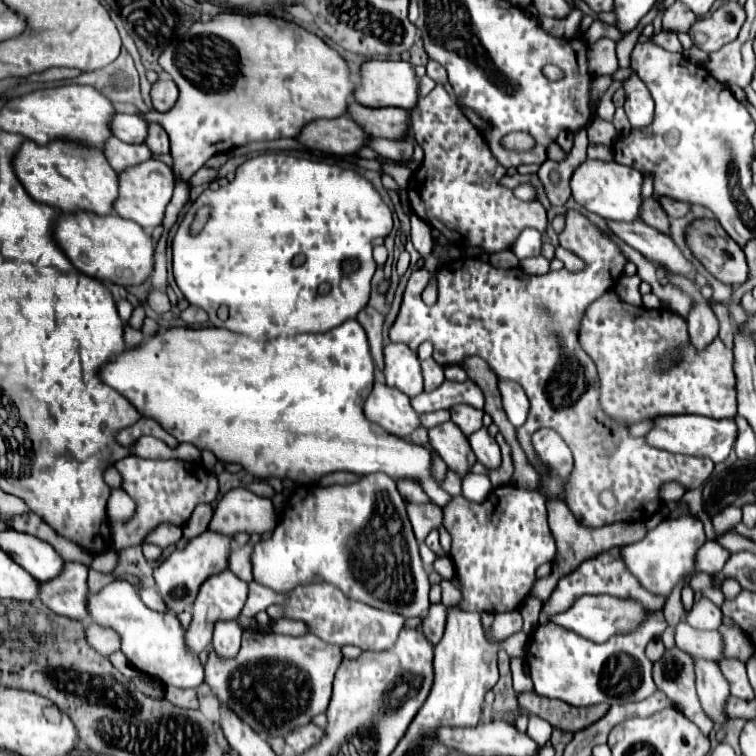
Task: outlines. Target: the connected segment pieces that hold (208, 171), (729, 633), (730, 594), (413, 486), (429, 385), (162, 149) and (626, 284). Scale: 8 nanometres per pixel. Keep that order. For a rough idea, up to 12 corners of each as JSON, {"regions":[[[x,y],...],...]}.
{"regions":[[[203,166],[191,176],[191,186],[209,184],[219,170]],[[721,626],[725,656],[743,662],[751,656],[749,642],[735,628]],[[725,578],[721,590],[725,598],[735,598],[741,584],[735,578]],[[413,478],[395,480],[405,502],[431,504],[423,486]],[[433,358],[423,360],[425,390],[445,382],[443,368]],[[155,122],[145,144],[153,156],[169,154],[169,138]],[[637,274],[620,280],[616,293],[623,301],[644,307]]]}

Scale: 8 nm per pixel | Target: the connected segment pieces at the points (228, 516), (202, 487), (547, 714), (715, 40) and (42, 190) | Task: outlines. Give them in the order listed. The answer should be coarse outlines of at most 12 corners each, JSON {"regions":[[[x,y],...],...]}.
{"regions":[[[245,488],[215,506],[211,530],[263,534],[277,520],[271,500]],[[115,462],[135,514],[111,522],[113,548],[159,522],[183,526],[219,484],[199,462]],[[537,694],[519,704],[553,728],[579,732],[609,712],[609,704],[575,708]],[[725,2],[689,36],[711,54],[737,38],[745,10]],[[25,140],[13,168],[63,214],[115,214],[119,174],[99,150]]]}

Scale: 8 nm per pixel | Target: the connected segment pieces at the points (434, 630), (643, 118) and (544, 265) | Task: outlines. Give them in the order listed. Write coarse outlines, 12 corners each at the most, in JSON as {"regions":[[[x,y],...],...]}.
{"regions":[[[431,604],[423,632],[433,644],[441,640],[447,606]],[[639,76],[625,80],[631,128],[653,122],[653,100]],[[543,256],[521,260],[519,266],[529,274],[545,274],[549,260]]]}

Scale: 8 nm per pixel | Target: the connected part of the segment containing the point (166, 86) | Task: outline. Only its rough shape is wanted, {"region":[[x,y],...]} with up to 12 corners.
{"region":[[169,78],[153,84],[151,100],[157,112],[171,110],[177,86]]}

